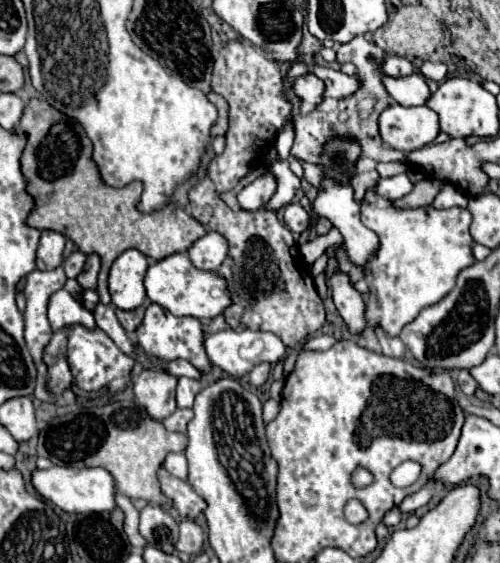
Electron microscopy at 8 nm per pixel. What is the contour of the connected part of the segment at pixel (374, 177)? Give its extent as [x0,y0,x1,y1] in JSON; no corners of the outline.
[352,163,380,201]

